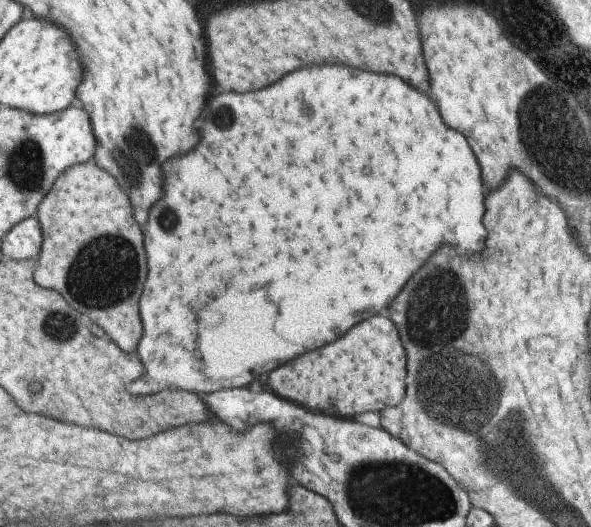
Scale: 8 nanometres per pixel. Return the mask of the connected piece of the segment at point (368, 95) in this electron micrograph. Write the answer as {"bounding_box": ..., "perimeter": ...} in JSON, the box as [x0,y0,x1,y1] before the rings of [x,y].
{"bounding_box":[127,65,485,395],"perimeter":[[[327,65],[323,67],[301,67],[299,71],[293,71],[291,75],[283,77],[279,83],[263,89],[263,91],[251,91],[251,93],[219,93],[215,97],[211,97],[211,101],[207,103],[207,117],[203,119],[203,127],[201,127],[201,135],[203,135],[203,143],[199,143],[199,147],[195,147],[195,151],[187,153],[185,157],[173,159],[171,163],[167,163],[167,167],[163,167],[163,171],[167,171],[167,195],[163,195],[163,199],[159,199],[159,203],[155,203],[155,207],[151,207],[151,217],[147,223],[147,255],[151,259],[151,279],[147,279],[147,291],[143,293],[141,299],[141,307],[143,307],[143,325],[147,327],[147,335],[143,335],[143,343],[139,343],[137,351],[143,359],[143,365],[147,367],[147,373],[143,373],[143,379],[131,381],[127,385],[127,389],[135,395],[141,393],[155,393],[167,387],[181,387],[189,393],[213,393],[219,389],[231,389],[231,387],[245,387],[251,381],[255,381],[259,375],[269,373],[273,369],[277,369],[279,365],[289,363],[291,359],[323,347],[327,343],[331,343],[339,333],[337,331],[347,331],[351,325],[359,323],[365,317],[375,315],[377,311],[385,309],[387,303],[397,295],[397,291],[403,287],[403,283],[407,281],[407,277],[441,245],[441,243],[455,243],[465,251],[477,251],[483,247],[485,241],[485,229],[481,223],[481,215],[483,215],[483,183],[481,183],[481,173],[479,173],[479,165],[469,149],[469,145],[465,143],[463,135],[451,131],[449,127],[443,125],[435,105],[417,89],[409,87],[407,83],[403,83],[399,77],[395,75],[375,75],[369,71],[359,71],[353,67],[343,67],[343,65],[331,65],[331,69],[327,69]]]}

